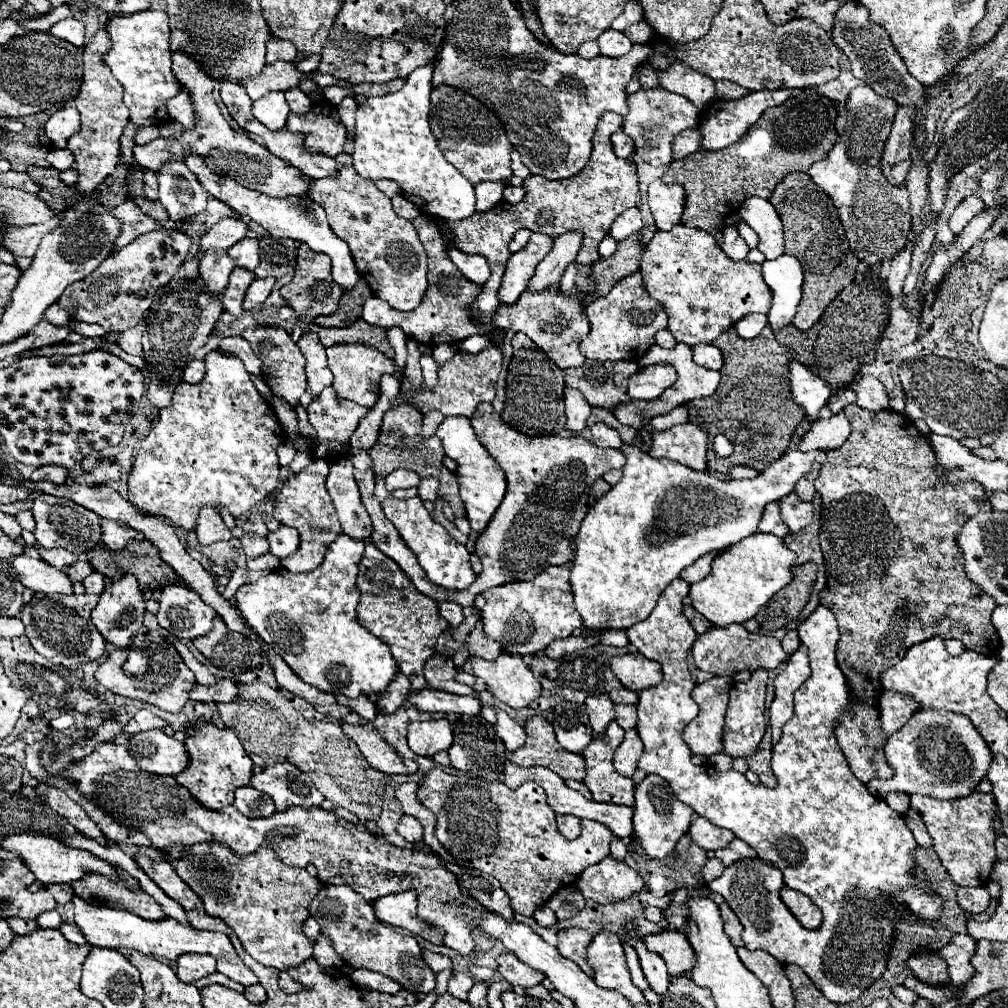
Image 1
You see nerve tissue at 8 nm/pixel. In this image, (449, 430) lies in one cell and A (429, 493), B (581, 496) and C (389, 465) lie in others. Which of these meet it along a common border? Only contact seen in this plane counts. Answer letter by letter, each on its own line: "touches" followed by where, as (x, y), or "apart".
A: apart
B: touches (499, 466)
C: touches (459, 494)

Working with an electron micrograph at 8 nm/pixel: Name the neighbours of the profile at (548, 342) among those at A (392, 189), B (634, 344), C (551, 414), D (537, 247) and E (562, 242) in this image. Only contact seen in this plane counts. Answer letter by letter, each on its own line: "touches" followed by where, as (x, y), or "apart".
A: apart
B: touches (584, 334)
C: touches (540, 349)
D: touches (515, 301)
E: touches (540, 290)

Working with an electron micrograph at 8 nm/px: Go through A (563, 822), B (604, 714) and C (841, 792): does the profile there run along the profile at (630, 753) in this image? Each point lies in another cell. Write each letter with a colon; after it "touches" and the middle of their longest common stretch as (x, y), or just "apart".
A: apart
B: apart
C: touches (642, 745)

